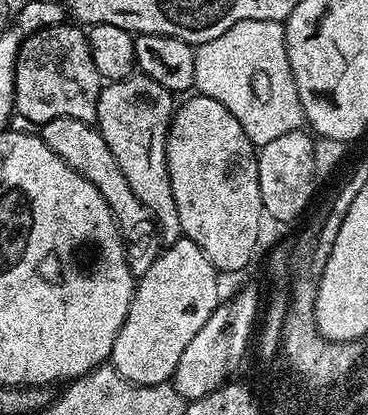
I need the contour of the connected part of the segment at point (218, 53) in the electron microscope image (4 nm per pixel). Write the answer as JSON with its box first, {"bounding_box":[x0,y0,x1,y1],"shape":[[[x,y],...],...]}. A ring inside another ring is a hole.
{"bounding_box":[194,19,305,148],"shape":[[[240,19],[227,33],[215,37],[211,41],[200,44],[195,50],[194,88],[200,94],[219,101],[243,125],[243,133],[252,141],[254,148],[267,145],[267,141],[275,141],[275,137],[283,137],[283,133],[302,130],[305,123],[303,105],[299,101],[299,93],[295,87],[295,77],[291,73],[291,65],[285,48],[285,28],[275,21],[247,21]]]}

